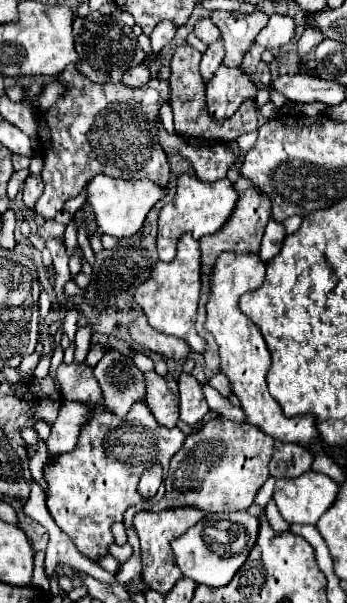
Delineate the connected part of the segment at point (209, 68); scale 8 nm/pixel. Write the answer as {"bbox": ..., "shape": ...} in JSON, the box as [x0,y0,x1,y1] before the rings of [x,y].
{"bbox":[200,40,224,80],"shape":[[[216,40],[214,44],[208,44],[206,52],[202,54],[202,62],[200,62],[200,74],[204,80],[210,80],[210,76],[214,76],[216,68],[222,64],[224,58],[224,40]]]}

